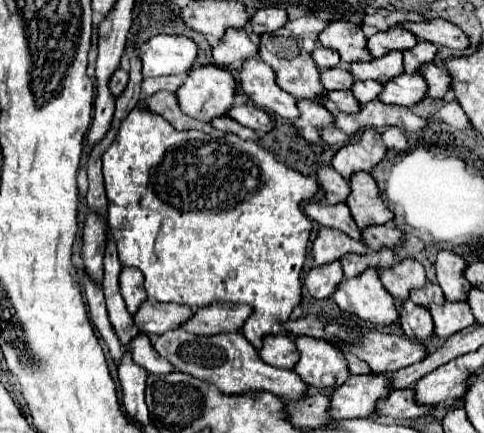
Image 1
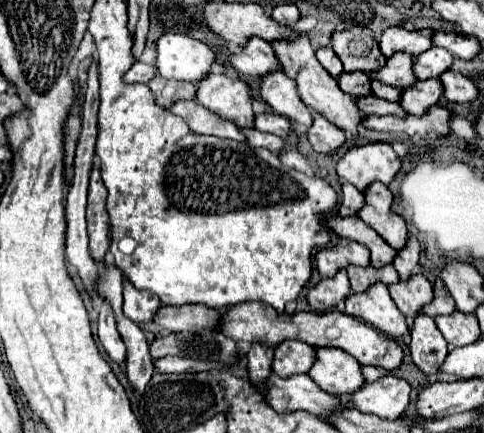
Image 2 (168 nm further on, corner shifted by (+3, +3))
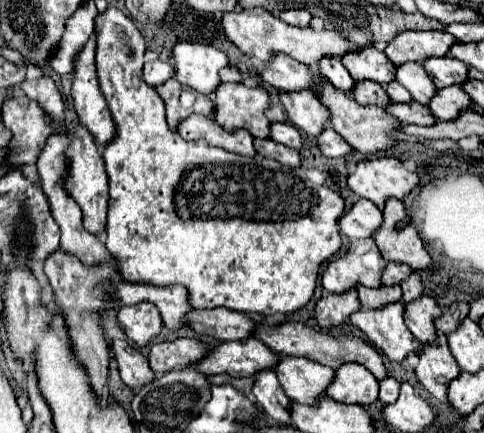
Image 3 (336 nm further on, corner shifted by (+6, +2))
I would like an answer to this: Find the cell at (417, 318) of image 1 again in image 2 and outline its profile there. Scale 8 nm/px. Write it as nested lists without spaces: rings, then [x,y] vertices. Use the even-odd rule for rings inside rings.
[[[421,313],[413,319],[411,325],[411,343],[409,351],[413,357],[413,363],[425,373],[425,375],[435,375],[441,367],[441,363],[447,357],[447,341],[439,333],[435,321]]]

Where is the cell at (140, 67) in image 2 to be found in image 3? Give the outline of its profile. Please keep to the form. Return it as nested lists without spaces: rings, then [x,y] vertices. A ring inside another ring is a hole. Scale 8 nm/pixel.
[[[154,60],[154,62],[146,62],[144,64],[144,80],[150,86],[158,86],[164,84],[166,80],[174,78],[174,66],[170,62],[162,62],[162,60]]]

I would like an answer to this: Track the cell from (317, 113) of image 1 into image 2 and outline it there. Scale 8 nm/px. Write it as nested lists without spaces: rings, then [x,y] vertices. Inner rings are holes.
[[[313,113],[313,125],[307,131],[309,143],[317,153],[331,153],[345,141],[345,131],[325,119],[321,113]]]

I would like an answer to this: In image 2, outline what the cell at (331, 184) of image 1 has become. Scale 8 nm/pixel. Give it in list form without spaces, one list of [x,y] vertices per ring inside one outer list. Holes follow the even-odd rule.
[[[343,183],[341,203],[339,203],[339,215],[343,215],[343,217],[355,215],[359,211],[359,207],[363,207],[363,193],[359,189],[355,189],[353,185]]]

